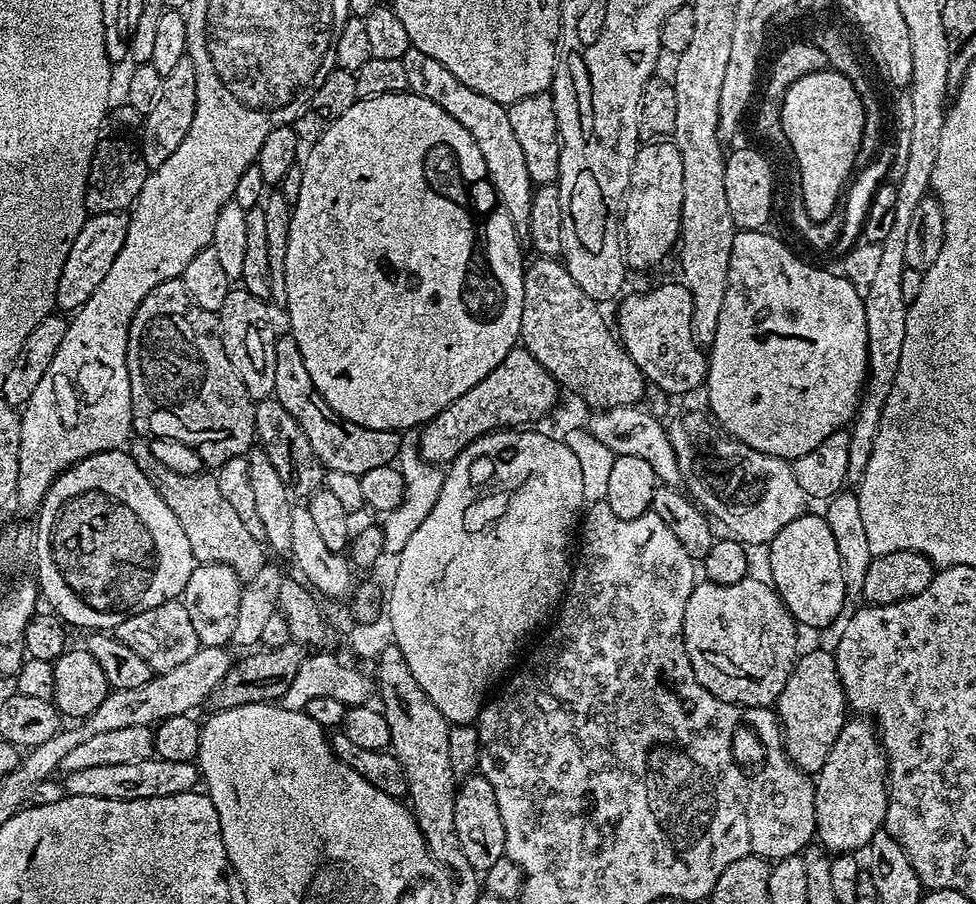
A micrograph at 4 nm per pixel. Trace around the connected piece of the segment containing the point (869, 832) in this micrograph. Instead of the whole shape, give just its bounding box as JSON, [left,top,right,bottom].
[814,719,888,854]

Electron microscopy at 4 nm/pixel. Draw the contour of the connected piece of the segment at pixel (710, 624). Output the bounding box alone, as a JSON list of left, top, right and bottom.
[684,574,798,709]

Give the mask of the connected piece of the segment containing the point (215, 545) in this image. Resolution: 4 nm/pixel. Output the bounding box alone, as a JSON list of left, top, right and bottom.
[127,439,266,582]

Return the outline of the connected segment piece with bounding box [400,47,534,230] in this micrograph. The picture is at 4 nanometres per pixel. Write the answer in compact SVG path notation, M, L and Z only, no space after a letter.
M410 47L400 61L406 69L408 91L414 96L421 96L434 106L446 110L470 138L474 138L474 146L482 154L482 162L486 162L486 170L490 182L496 191L496 199L500 201L506 214L516 223L517 229L527 229L530 222L530 206L534 185L530 178L530 170L526 170L526 154L522 154L522 146L510 126L508 109L503 104L494 102L494 98L486 98L486 94L478 94L478 90L470 90L466 82L458 82L442 62L430 58L430 54L422 54L422 50Z

